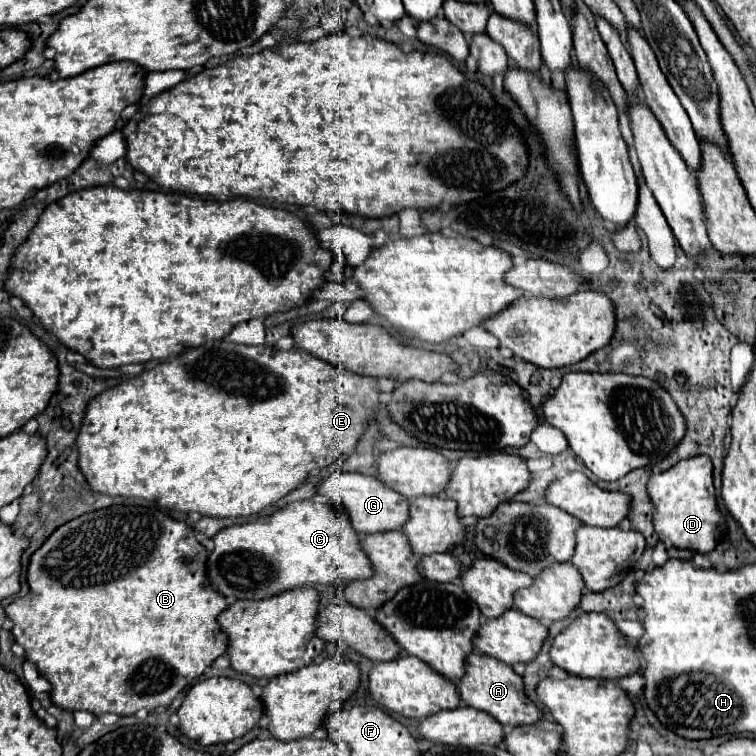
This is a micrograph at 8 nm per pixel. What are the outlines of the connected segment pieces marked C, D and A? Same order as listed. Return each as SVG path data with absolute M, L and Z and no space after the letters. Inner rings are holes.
M313 500L291 502L271 516L235 524L213 536L215 550L207 566L215 590L229 600L261 600L285 590L333 582L353 582L373 576L373 566L361 548L361 538L347 512Z
M693 456L677 466L649 478L649 496L655 504L655 530L671 540L675 548L687 548L699 554L711 552L723 536L723 514L717 508L713 488L713 464L709 456Z
M471 654L465 662L467 674L459 682L459 694L465 706L489 712L493 718L497 718L503 726L529 726L543 718L541 710L527 698L523 678L513 672L511 666L501 664L501 660L485 656L485 654Z

